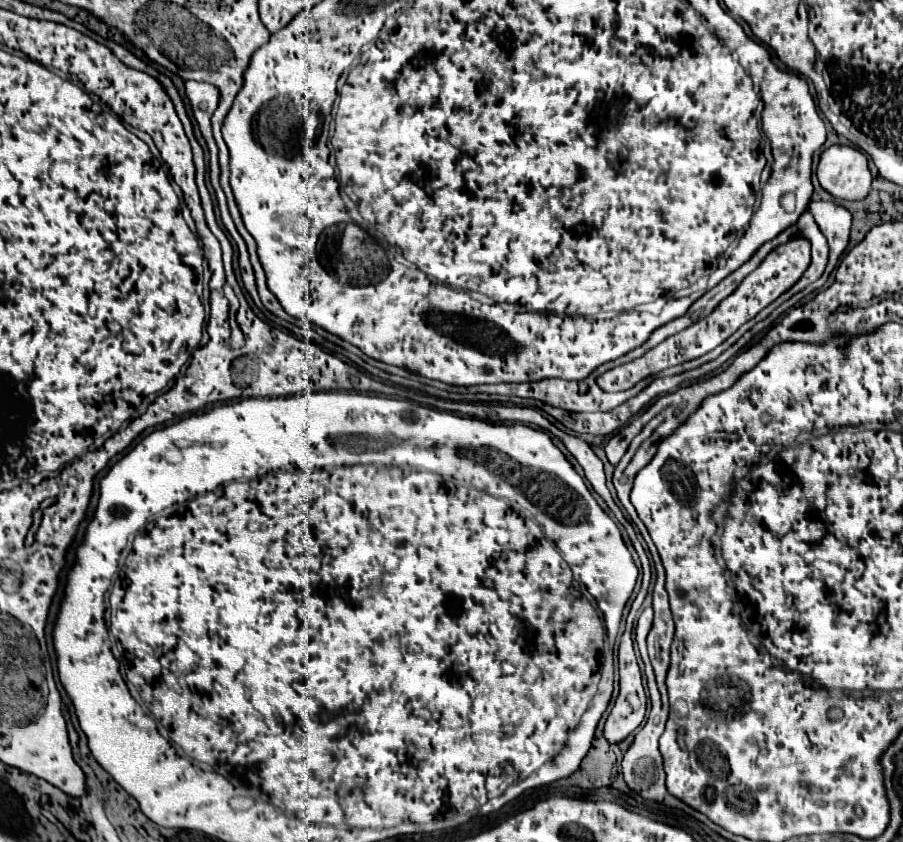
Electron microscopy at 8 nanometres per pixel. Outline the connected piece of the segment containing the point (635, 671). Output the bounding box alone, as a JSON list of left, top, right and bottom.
[604,630,646,742]

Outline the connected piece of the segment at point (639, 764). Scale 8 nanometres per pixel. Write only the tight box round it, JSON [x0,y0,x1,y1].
[622,678,680,808]

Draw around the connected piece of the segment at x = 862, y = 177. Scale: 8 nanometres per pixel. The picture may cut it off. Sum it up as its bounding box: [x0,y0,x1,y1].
[816,144,872,200]

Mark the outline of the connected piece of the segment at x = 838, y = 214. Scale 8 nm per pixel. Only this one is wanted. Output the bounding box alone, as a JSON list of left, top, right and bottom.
[808,202,852,236]

